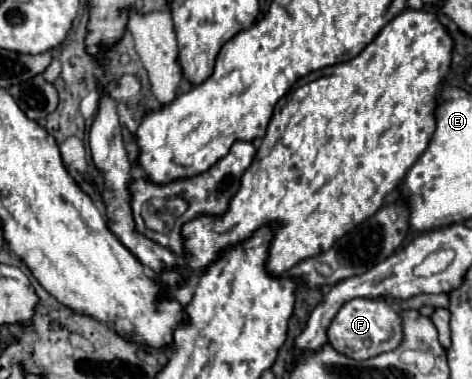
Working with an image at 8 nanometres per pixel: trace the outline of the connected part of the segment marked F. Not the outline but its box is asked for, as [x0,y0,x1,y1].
[327,299,403,359]

